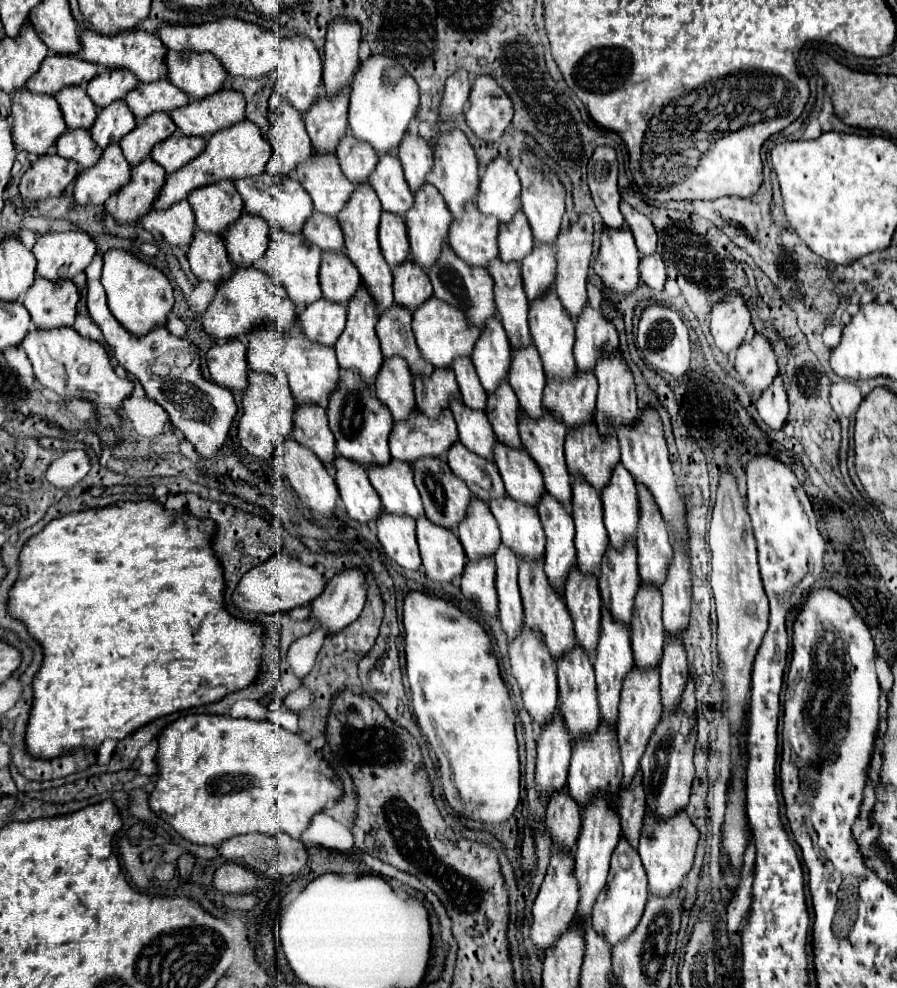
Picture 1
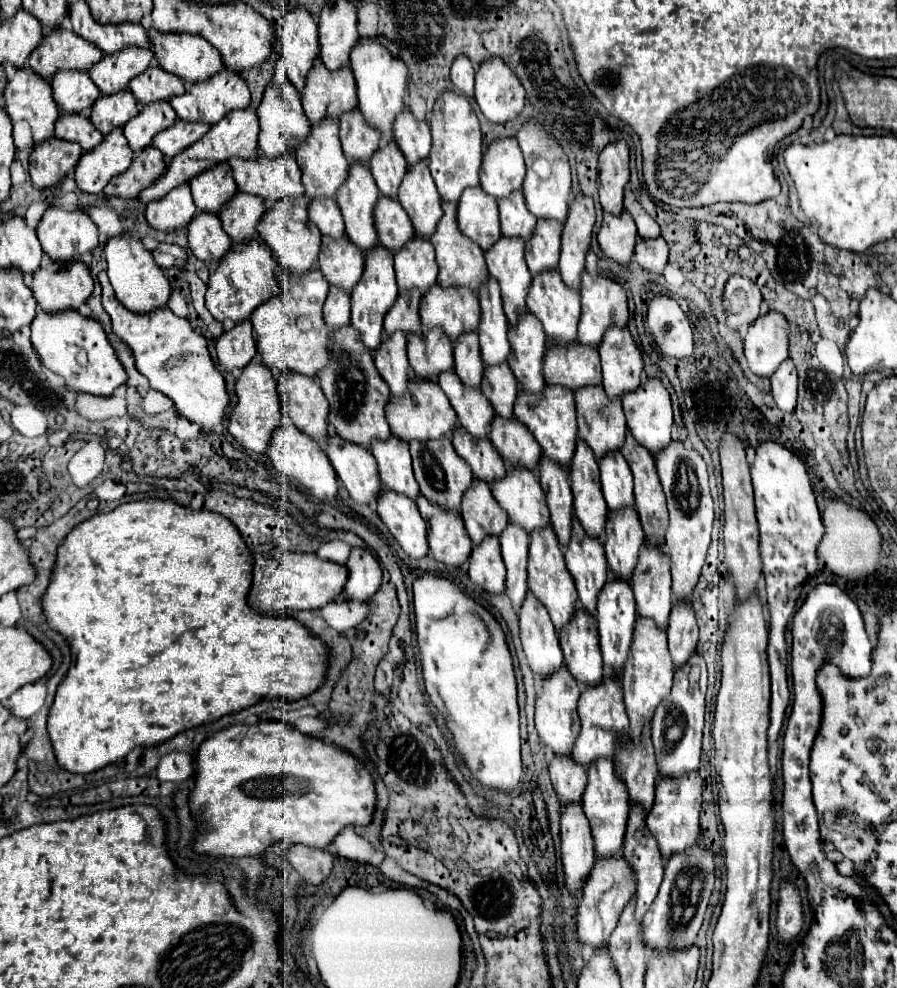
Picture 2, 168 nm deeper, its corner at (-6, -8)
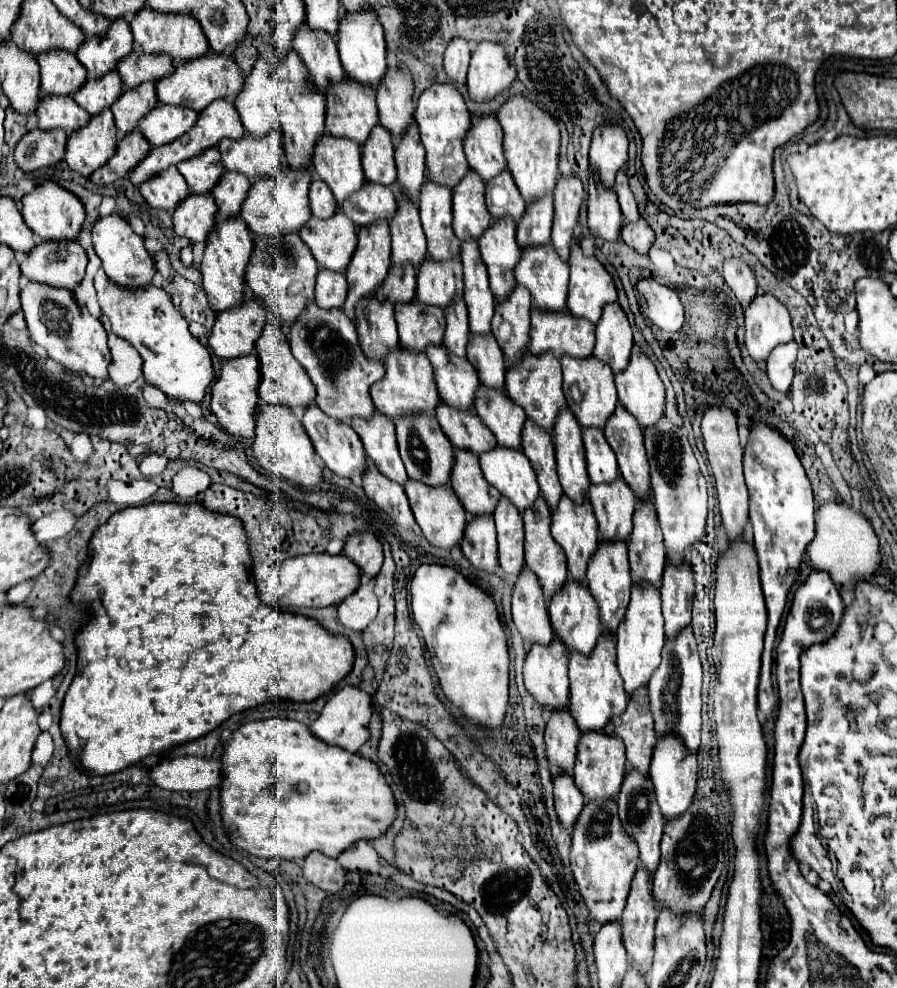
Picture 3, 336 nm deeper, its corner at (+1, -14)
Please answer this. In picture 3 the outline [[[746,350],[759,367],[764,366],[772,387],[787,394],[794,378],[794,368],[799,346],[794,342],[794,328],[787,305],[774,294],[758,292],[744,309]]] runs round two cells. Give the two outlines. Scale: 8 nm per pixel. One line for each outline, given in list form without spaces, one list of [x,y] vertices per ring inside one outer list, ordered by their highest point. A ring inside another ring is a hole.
[[[758,292],[750,302],[750,306],[744,309],[745,342],[746,350],[759,367],[765,366],[771,351],[779,344],[794,340],[794,328],[787,305],[774,294]]]
[[[794,340],[777,345],[769,354],[764,371],[772,387],[778,392],[787,394],[794,378],[794,368],[799,346]]]

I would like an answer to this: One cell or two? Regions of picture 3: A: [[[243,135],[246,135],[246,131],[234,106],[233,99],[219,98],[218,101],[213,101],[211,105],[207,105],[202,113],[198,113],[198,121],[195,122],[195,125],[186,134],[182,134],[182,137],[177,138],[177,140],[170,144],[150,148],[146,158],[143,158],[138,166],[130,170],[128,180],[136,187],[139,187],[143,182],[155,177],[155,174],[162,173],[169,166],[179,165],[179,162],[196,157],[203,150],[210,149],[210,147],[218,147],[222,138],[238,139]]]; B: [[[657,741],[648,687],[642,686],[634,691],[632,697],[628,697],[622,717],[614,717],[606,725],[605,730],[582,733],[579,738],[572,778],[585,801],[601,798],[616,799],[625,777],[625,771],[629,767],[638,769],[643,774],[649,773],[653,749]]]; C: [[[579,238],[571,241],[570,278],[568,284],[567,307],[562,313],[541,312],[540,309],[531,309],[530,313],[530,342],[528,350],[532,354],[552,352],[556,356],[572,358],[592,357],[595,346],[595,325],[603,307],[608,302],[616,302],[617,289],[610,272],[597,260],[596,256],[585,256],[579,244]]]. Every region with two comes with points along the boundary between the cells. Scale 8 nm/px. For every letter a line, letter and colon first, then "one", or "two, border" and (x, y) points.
A: one
B: two, border (605, 730), (607, 733), (616, 736), (623, 743), (625, 760), (629, 766)
C: two, border (566, 309), (573, 316), (584, 317), (594, 325)

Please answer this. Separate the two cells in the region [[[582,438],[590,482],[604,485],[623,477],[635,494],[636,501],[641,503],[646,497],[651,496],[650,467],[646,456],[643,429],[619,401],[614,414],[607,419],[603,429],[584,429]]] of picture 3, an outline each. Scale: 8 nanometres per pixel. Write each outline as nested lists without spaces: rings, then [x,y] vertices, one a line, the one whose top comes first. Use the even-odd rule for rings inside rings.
[[[617,401],[614,414],[607,419],[603,432],[607,443],[615,454],[620,477],[623,477],[628,487],[632,489],[636,501],[643,502],[646,497],[651,496],[650,467],[646,456],[643,429],[639,427],[635,417],[632,417],[631,413],[628,413],[628,410],[624,409],[624,406]]]
[[[584,429],[582,438],[590,482],[604,485],[620,478],[615,454],[604,437],[603,429]]]

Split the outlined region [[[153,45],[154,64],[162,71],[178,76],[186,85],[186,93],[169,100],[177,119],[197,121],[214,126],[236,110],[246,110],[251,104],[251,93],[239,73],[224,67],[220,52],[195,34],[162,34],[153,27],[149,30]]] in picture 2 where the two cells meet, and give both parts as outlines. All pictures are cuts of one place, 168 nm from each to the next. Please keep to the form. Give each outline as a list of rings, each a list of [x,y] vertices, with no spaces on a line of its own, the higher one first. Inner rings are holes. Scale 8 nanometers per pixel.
[[[153,27],[149,30],[149,35],[153,45],[154,64],[162,68],[162,71],[180,77],[186,86],[210,80],[225,69],[220,52],[207,40],[203,40],[201,36],[195,36],[195,34],[162,34]]]
[[[225,68],[220,74],[213,76],[210,80],[187,85],[186,93],[172,98],[169,103],[171,108],[176,111],[177,119],[197,121],[198,123],[209,124],[212,127],[230,112],[246,110],[246,108],[250,107],[251,93],[246,81],[239,76],[239,73]]]

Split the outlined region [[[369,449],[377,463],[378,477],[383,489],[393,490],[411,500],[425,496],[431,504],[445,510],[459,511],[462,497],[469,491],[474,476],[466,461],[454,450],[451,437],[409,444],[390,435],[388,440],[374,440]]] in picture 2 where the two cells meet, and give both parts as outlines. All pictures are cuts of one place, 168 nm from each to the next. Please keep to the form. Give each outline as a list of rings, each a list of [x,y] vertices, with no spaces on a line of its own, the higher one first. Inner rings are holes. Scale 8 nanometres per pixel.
[[[394,435],[388,440],[374,440],[369,449],[377,463],[378,477],[383,489],[393,490],[411,500],[421,495],[416,482],[409,445]]]
[[[451,437],[427,442],[410,441],[408,445],[413,473],[419,484],[421,495],[440,508],[459,511],[462,497],[472,486],[474,476],[467,462],[454,450]]]

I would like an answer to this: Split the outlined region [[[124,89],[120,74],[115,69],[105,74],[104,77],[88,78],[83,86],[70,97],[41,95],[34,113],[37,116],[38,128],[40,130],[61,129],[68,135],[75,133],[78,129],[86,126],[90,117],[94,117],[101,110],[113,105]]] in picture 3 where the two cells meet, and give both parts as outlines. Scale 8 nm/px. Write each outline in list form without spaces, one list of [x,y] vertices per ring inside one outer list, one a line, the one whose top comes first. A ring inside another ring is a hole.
[[[117,69],[105,74],[104,77],[88,78],[73,95],[74,101],[85,109],[90,117],[99,114],[116,102],[125,87]]]
[[[41,95],[34,114],[40,130],[61,129],[68,135],[86,126],[90,118],[72,96]]]

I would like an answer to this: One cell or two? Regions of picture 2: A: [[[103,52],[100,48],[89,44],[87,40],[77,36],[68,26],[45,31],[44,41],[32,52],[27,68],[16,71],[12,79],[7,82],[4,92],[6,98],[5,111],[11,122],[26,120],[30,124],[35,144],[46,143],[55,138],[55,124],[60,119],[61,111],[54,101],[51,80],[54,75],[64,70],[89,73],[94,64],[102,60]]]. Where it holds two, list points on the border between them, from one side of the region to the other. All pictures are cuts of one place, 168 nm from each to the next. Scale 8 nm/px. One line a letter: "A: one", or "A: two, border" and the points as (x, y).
A: two, border (27, 68), (38, 75), (49, 83)

